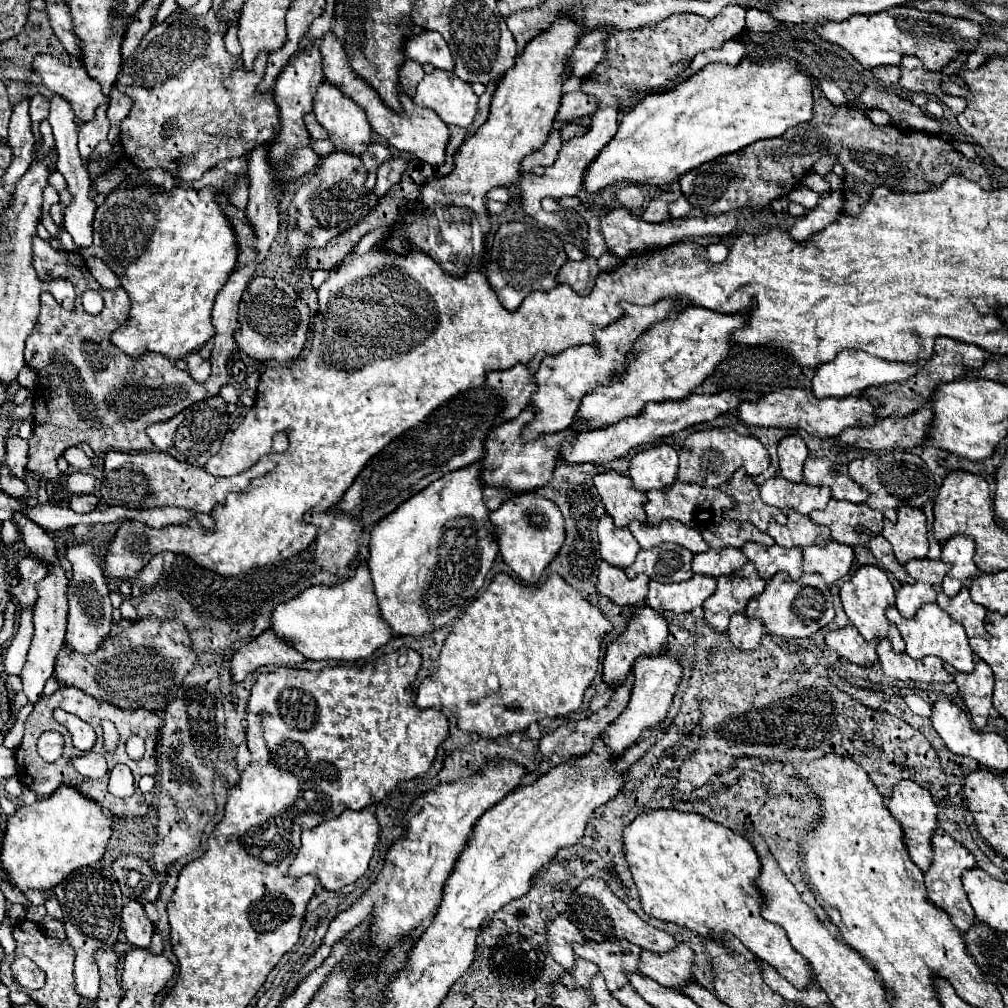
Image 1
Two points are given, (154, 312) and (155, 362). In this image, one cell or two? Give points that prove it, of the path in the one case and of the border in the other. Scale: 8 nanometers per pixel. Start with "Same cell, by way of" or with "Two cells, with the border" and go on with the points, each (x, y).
Two cells, with the border (116, 345), (121, 351), (127, 352), (134, 358), (144, 355), (144, 352), (157, 352), (162, 353), (165, 357), (175, 362)

